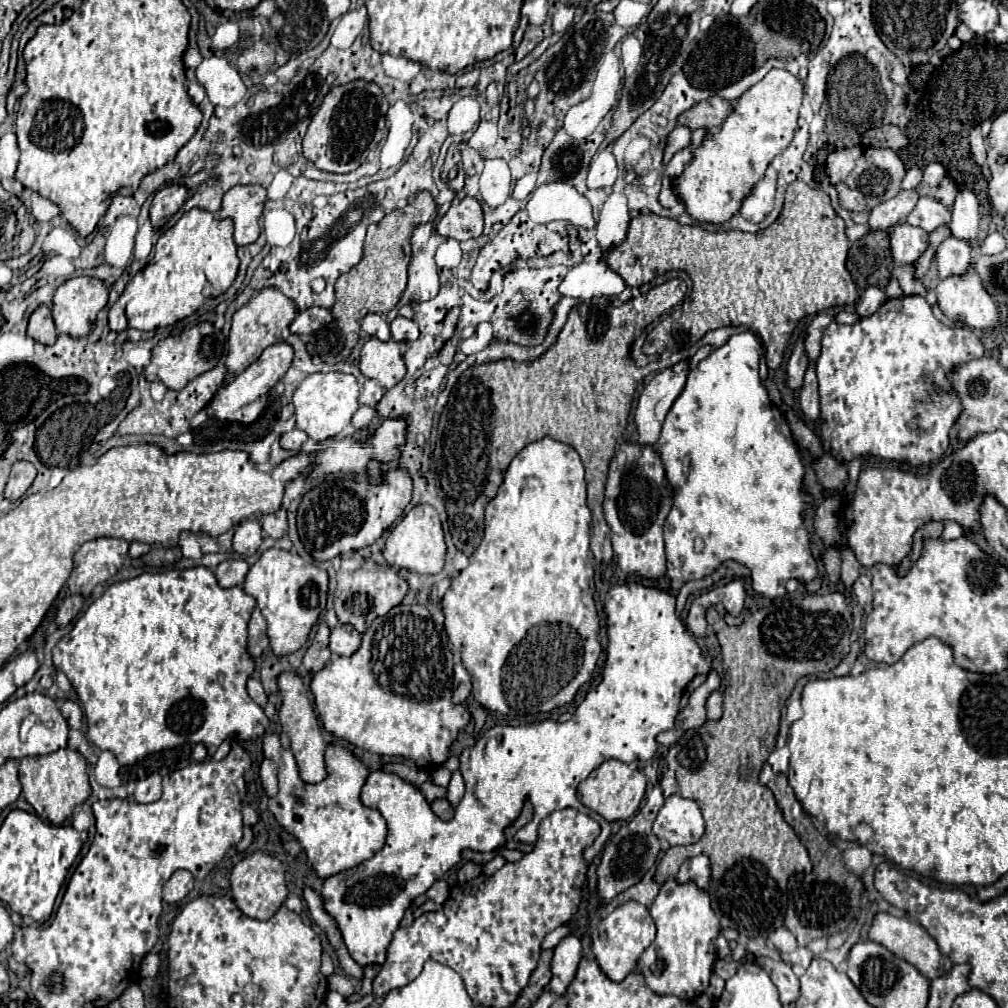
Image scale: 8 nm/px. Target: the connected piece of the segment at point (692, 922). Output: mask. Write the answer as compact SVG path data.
M667 880L649 910L657 926L657 938L643 952L637 968L655 994L673 994L681 1000L695 1002L709 986L709 976L717 960L715 940L721 926L711 910L709 894L699 890L695 882L679 884Z

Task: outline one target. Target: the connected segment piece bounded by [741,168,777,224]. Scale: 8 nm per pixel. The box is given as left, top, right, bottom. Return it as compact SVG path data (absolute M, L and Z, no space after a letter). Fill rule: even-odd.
M767 168L763 180L757 182L753 188L753 194L745 198L741 216L749 222L763 222L763 218L771 212L773 200L775 200L775 182L777 182L777 172L773 168Z

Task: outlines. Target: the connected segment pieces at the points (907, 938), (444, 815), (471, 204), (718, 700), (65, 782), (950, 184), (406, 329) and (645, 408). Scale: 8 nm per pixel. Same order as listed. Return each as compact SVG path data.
M877 914L873 920L873 926L869 930L869 938L877 944L883 944L887 950L891 950L895 956L907 960L909 964L913 964L925 978L933 980L935 976L941 974L941 964L943 964L943 956L937 948L937 942L925 932L923 926L911 922L909 918L897 918L891 914Z
M445 798L433 800L433 802L431 802L431 808L433 808L433 812L435 812L441 820L451 820L451 816L453 816L453 808L451 808L451 804L449 804Z
M461 198L451 204L447 214L439 220L437 232L445 238L469 240L479 238L483 232L483 210L475 198Z
M713 692L707 700L707 718L709 720L719 720L721 716L721 706L723 706L723 696L721 692Z
M61 748L45 756L23 758L19 762L19 780L23 784L25 800L35 808L41 820L51 824L63 824L73 814L73 808L91 796L87 762L79 752L71 748Z
M945 178L941 182L941 186L937 188L935 192L935 200L939 200L941 204L945 204L945 208L951 212L951 204L955 202L955 196L957 196L957 186L951 178Z
M397 316L391 322L391 338L395 342L411 342L411 340L417 340L417 336L419 336L419 328L413 320Z
M679 362L663 372L659 372L641 392L635 426L639 434L639 444L655 444L663 426L663 420L673 406L675 398L681 394L687 380L687 362Z

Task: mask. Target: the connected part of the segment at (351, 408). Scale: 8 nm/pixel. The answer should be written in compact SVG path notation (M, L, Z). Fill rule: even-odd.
M327 372L327 374L307 376L293 394L293 404L295 404L295 416L297 416L297 428L299 430L293 428L291 432L281 434L281 446L285 450L299 452L307 438L325 440L329 436L341 434L341 430L351 424L351 416L359 408L357 398L359 398L359 384L357 384L355 376L351 376L351 374Z

